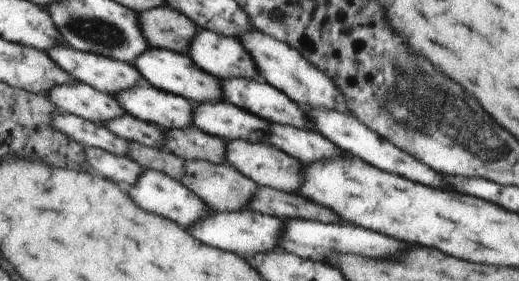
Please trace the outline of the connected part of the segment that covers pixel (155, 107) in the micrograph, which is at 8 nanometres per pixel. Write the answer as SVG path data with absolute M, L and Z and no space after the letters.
M146 81L139 82L130 91L115 95L119 104L135 118L167 130L191 128L195 122L195 105L192 101L155 88Z

